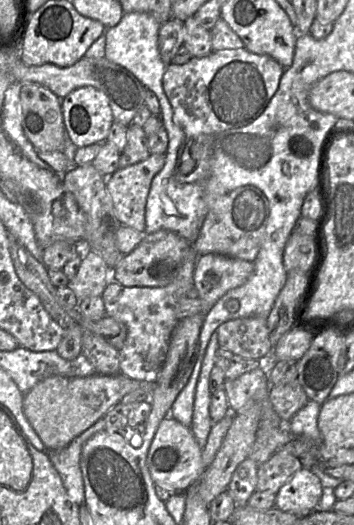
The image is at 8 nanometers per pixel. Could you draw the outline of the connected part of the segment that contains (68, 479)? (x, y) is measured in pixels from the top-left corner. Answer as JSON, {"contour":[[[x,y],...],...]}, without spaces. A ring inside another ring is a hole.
{"contour":[[[104,418],[99,419],[65,448],[61,450],[45,450],[59,473],[69,497],[79,506],[85,504],[84,481],[80,468],[82,448],[93,435],[102,430],[105,430]]]}

